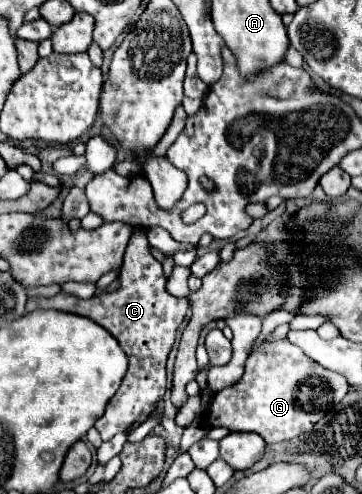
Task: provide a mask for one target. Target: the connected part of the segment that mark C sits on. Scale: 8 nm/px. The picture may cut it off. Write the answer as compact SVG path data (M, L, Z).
M135 231L131 235L119 281L121 281L121 287L117 291L99 293L87 301L67 293L59 293L51 299L35 297L27 301L27 311L57 309L57 311L89 317L91 321L105 327L119 341L121 349L127 353L129 369L127 369L127 375L123 377L119 393L111 397L103 417L95 421L95 427L101 433L103 441L109 441L113 435L121 431L133 431L135 427L139 427L149 417L155 403L165 395L167 355L175 343L175 331L183 323L187 307L189 307L189 299L173 297L167 293L165 289L167 277L163 275L161 263L151 255L151 247L149 247L145 231Z

